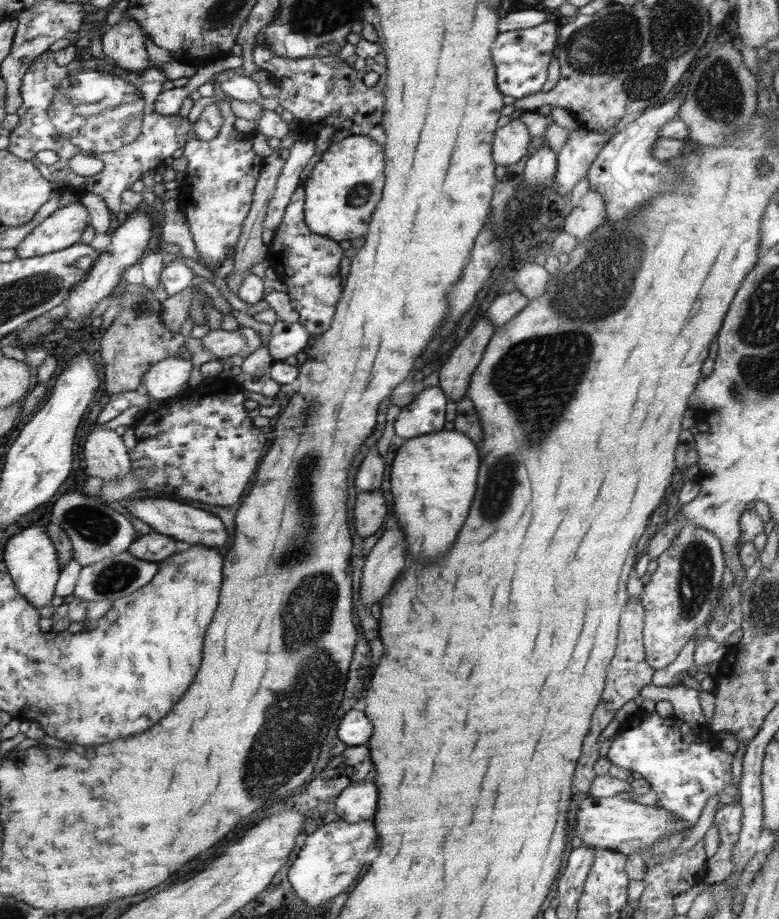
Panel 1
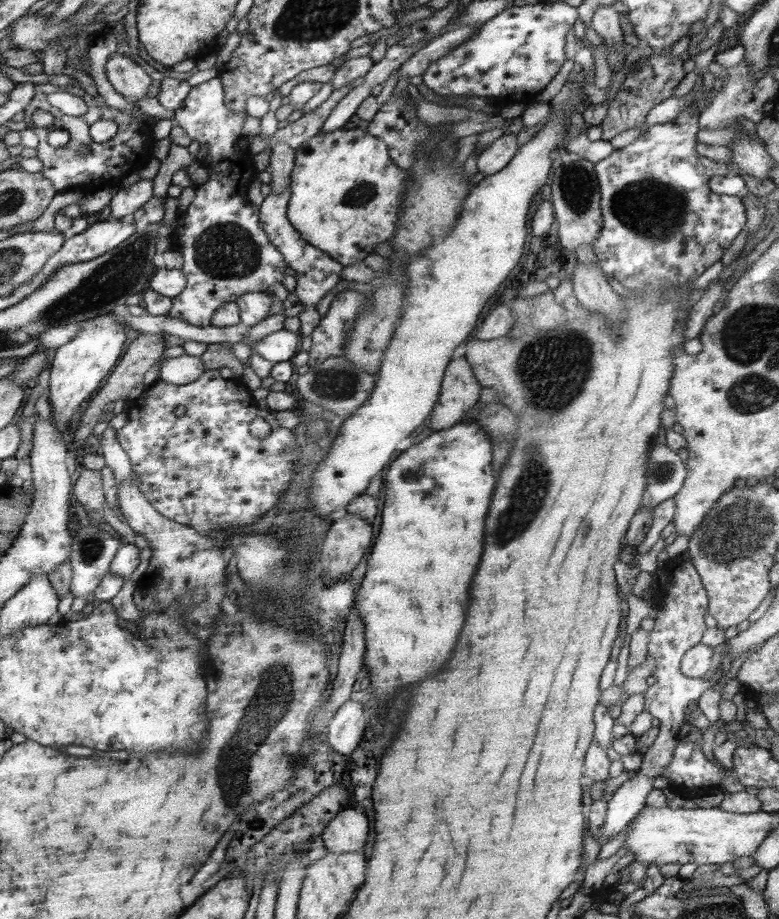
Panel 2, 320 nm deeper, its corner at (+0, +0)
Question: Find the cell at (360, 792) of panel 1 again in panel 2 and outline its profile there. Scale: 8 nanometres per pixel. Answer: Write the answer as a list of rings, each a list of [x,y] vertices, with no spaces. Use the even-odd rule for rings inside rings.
[[[350,803],[328,824],[321,833],[321,837],[327,852],[336,855],[344,855],[344,852],[354,852],[364,844],[370,832],[370,822],[364,816],[364,812]]]

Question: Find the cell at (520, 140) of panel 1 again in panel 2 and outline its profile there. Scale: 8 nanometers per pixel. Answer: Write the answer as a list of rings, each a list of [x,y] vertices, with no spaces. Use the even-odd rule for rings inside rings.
[[[504,132],[477,156],[478,172],[484,175],[493,175],[500,172],[519,151],[517,135]]]

